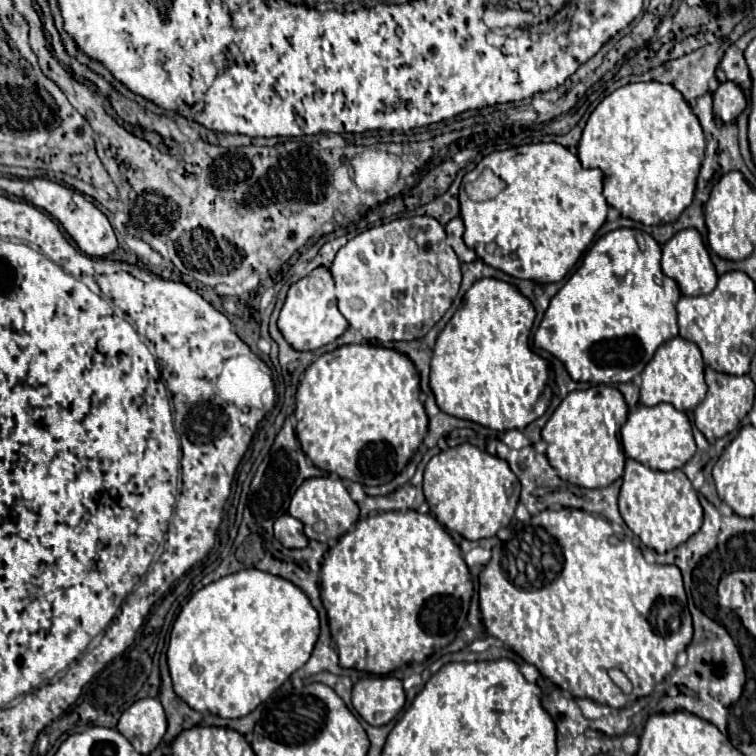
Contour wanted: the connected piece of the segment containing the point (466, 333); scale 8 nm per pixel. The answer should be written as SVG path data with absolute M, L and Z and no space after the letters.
M492 277L476 281L432 351L430 387L438 407L494 431L524 429L542 417L552 399L552 375L548 363L530 349L534 317L530 299L516 285Z

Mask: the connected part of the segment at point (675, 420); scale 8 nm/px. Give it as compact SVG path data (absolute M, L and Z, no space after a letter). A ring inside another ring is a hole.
M660 403L654 407L640 405L636 411L628 415L628 421L622 425L620 433L622 433L622 447L626 457L636 459L644 465L648 463L648 467L658 471L680 469L696 453L692 425L686 413L678 411L670 403Z

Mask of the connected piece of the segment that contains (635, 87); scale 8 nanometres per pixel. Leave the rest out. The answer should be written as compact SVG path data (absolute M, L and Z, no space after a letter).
M658 81L630 83L610 93L590 115L578 145L578 159L584 167L598 167L604 173L604 197L624 217L644 225L672 223L692 203L696 177L704 159L704 133L698 117L680 91Z

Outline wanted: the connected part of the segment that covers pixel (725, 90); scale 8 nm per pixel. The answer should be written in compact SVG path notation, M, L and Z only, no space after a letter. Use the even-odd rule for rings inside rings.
M734 81L720 83L714 93L714 113L724 123L732 123L746 109L746 97Z

